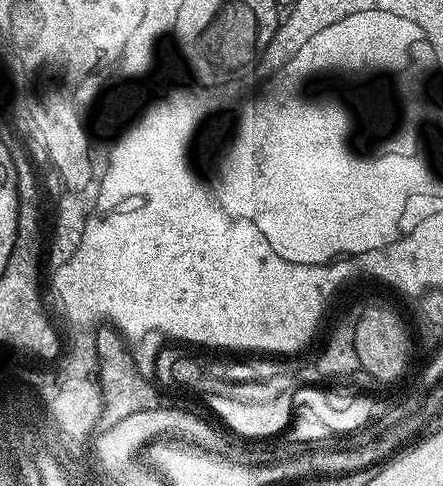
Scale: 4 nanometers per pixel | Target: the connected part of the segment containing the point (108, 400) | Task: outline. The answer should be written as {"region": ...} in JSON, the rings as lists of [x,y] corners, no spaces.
{"region":[[[100,325],[94,331],[96,336],[98,383],[101,393],[101,410],[96,429],[103,433],[113,428],[118,421],[133,416],[136,412],[148,411],[166,405],[166,398],[141,374],[130,350],[127,348],[122,331],[114,326]]]}

